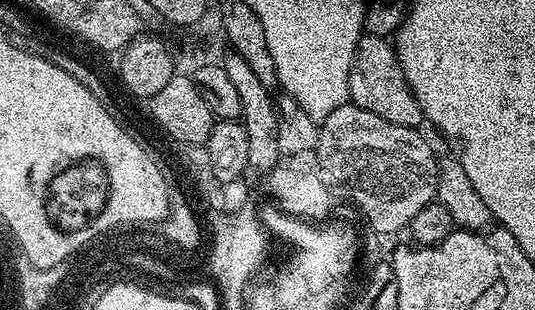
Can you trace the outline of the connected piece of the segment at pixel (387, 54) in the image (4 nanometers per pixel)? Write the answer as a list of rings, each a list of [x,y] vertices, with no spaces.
[[[366,32],[360,36],[355,58],[351,62],[348,94],[351,105],[366,108],[367,111],[399,126],[416,128],[421,125],[419,122],[425,121],[422,108],[402,72],[396,49],[383,35]]]

